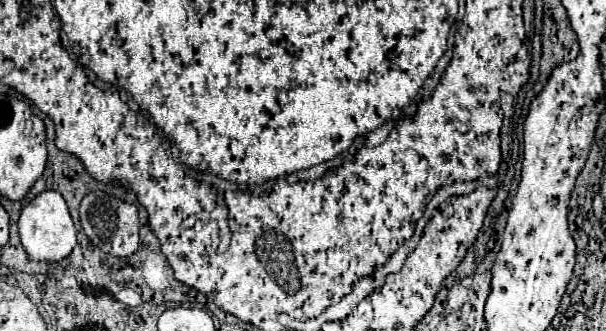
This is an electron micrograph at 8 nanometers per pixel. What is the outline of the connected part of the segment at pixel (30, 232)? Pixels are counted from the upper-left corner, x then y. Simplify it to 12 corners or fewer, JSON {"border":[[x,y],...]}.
{"border":[[41,192],[19,218],[31,260],[59,262],[75,248],[63,196]]}

